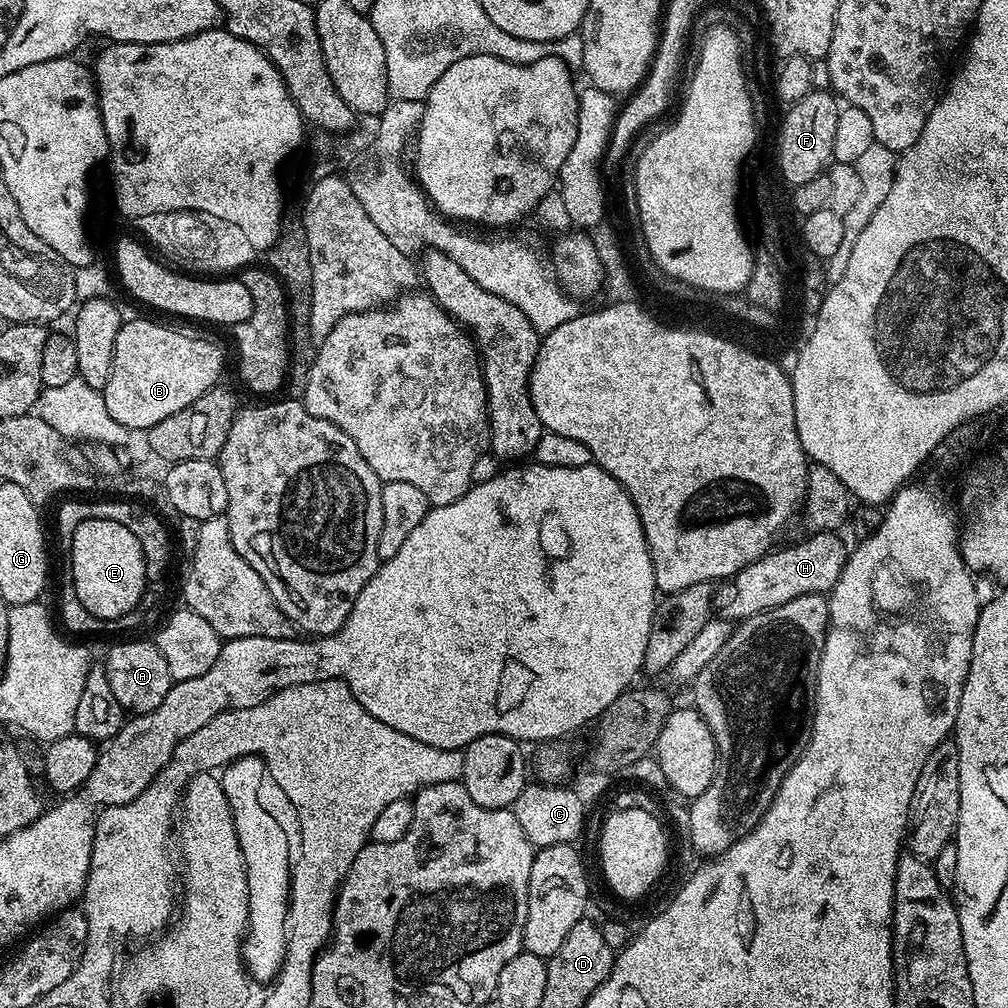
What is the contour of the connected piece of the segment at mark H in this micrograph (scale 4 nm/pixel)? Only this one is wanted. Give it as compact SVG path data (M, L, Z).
M813 531L812 536L805 538L801 544L792 544L789 548L777 547L760 560L755 560L750 566L746 566L741 572L737 572L723 585L724 588L715 593L714 604L719 615L725 620L739 622L748 619L749 616L774 610L782 606L782 602L790 602L790 598L802 598L802 594L828 594L838 582L842 570L848 561L849 545L844 545L844 540L836 532Z

